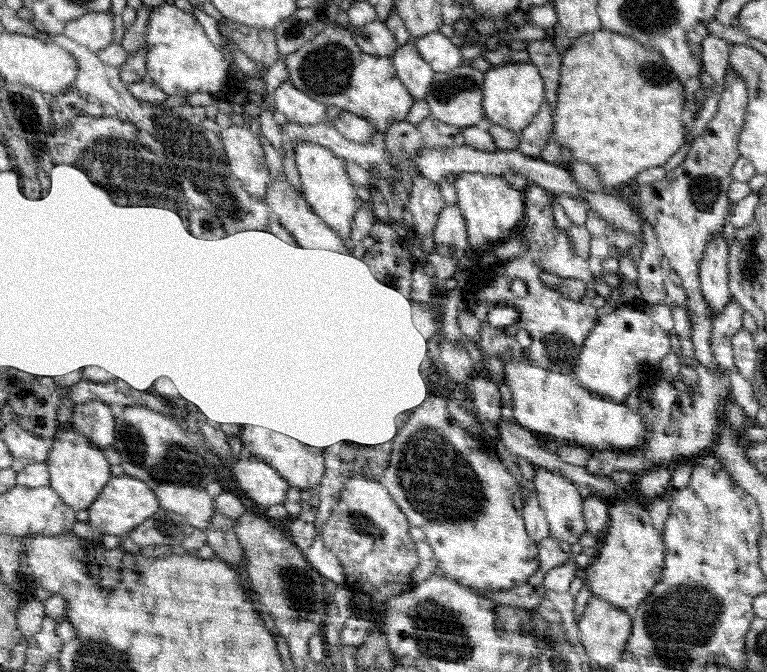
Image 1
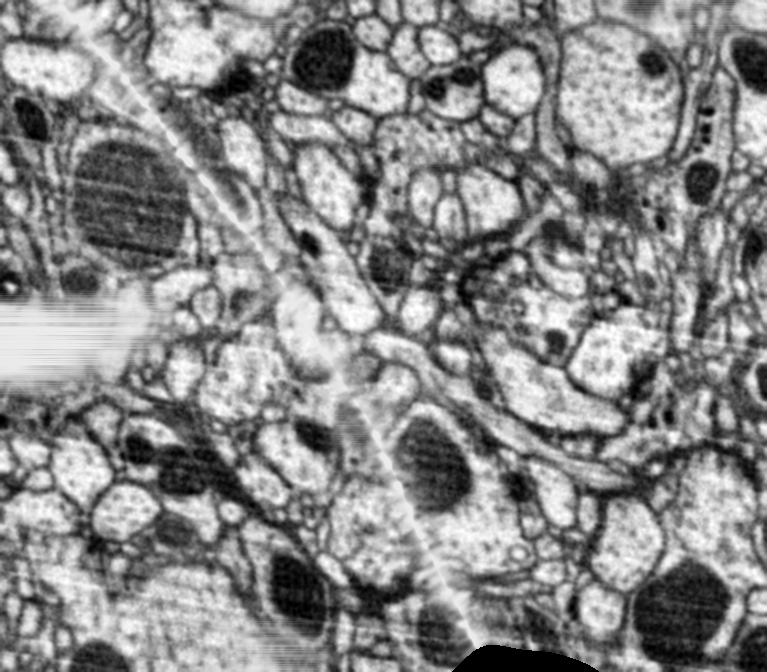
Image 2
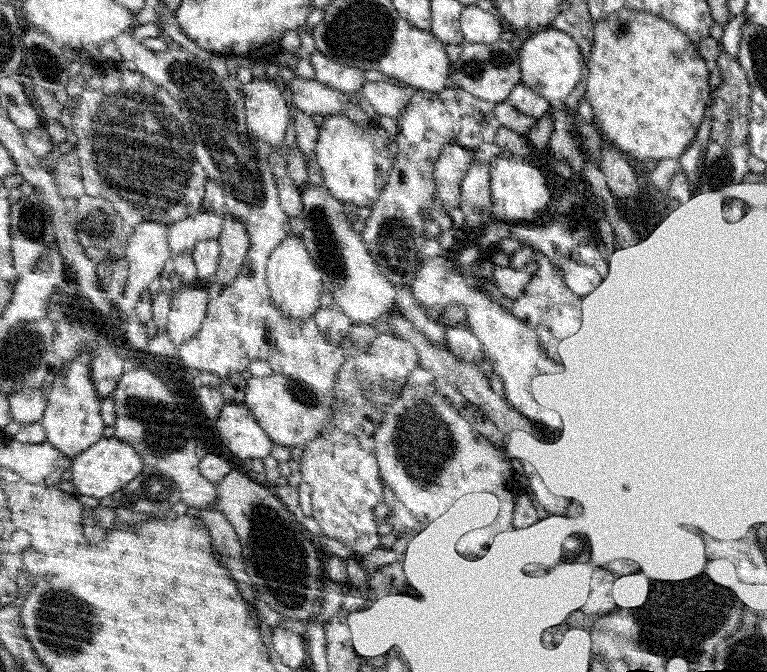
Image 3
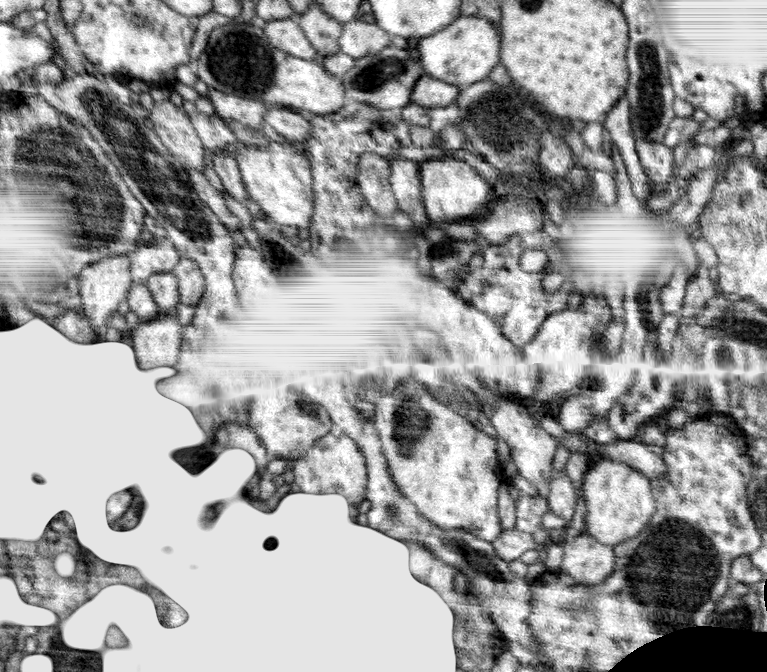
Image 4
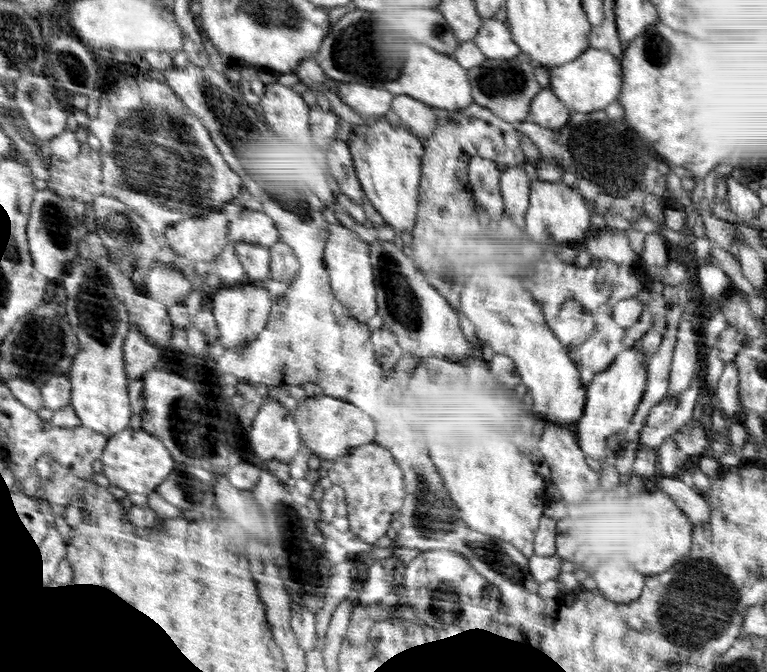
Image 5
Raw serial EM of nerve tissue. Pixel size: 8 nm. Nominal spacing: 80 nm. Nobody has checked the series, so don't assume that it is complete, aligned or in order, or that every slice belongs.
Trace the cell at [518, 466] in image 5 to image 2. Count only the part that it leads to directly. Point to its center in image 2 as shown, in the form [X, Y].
[458, 493]

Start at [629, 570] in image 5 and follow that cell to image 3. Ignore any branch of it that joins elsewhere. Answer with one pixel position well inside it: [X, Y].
[598, 592]

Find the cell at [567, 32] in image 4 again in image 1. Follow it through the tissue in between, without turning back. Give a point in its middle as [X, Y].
[620, 106]

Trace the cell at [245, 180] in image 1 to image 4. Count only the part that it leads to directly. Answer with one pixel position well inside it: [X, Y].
[173, 126]

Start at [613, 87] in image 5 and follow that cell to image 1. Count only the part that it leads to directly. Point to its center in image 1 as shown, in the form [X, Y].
[513, 95]

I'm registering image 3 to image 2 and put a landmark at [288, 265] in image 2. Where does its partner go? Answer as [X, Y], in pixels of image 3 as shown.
[295, 236]

